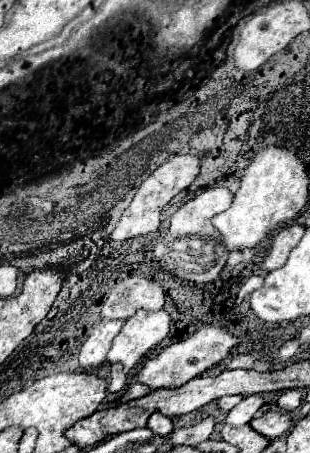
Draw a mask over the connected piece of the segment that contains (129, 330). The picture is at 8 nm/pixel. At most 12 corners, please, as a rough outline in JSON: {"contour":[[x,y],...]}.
{"contour":[[138,310],[112,340],[126,372],[170,330],[166,310]]}

